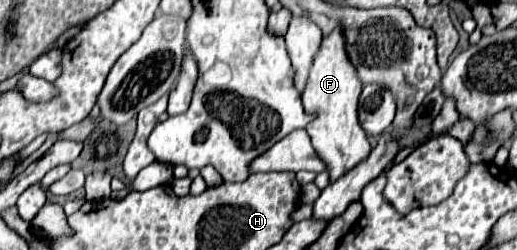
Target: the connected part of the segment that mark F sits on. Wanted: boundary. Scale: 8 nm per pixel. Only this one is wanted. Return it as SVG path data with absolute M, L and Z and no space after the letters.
M335 29L331 35L323 39L323 45L313 61L313 69L309 73L309 81L303 93L305 113L315 115L315 119L305 129L313 141L317 155L327 167L331 183L343 177L359 163L363 163L371 153L367 135L357 121L357 101L359 101L361 87L363 85L361 81L357 81L355 69L345 53L343 33L341 29Z

